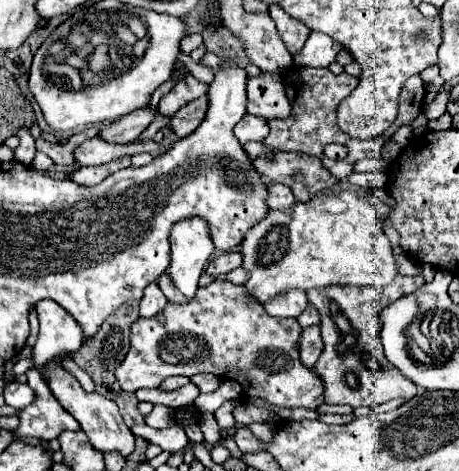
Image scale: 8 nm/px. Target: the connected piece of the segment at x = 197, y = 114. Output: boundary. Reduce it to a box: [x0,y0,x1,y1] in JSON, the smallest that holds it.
[172,96,208,138]

